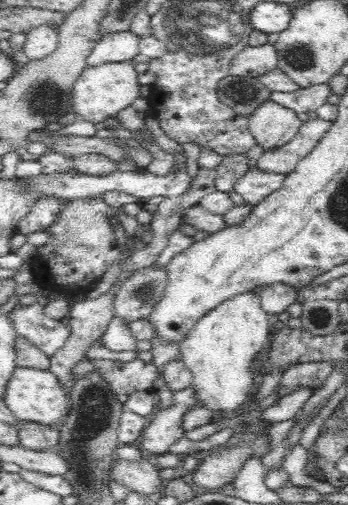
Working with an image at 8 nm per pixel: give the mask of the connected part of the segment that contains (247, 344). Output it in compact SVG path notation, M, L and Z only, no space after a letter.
M253 291L242 292L234 298L228 298L225 302L215 306L210 312L207 312L190 329L184 342L179 344L183 363L192 371L192 387L196 389L198 400L203 400L205 406L218 411L218 414L233 415L238 411L243 402L243 406L250 401L250 393L253 390L252 371L250 364L258 352L266 349L268 342L268 333L270 332L270 322L268 322L268 313L264 311L261 305L261 297Z

